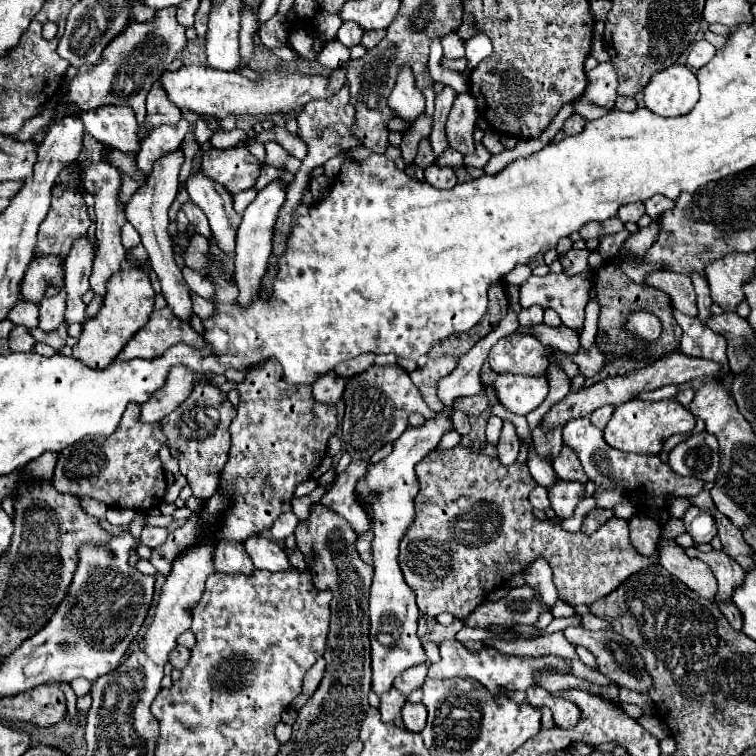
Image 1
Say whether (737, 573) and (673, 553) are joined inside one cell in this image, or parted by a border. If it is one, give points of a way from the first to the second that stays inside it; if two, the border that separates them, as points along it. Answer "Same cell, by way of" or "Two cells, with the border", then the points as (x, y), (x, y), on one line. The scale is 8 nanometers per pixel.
Two cells, with the border (686, 549), (686, 553), (689, 556), (701, 559), (709, 565), (718, 584), (717, 596)

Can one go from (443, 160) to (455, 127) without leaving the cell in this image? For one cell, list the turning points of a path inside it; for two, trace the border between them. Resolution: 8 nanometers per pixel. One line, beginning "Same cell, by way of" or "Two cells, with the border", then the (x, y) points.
Two cells, with the border (450, 148), (455, 149), (457, 152), (464, 153)

